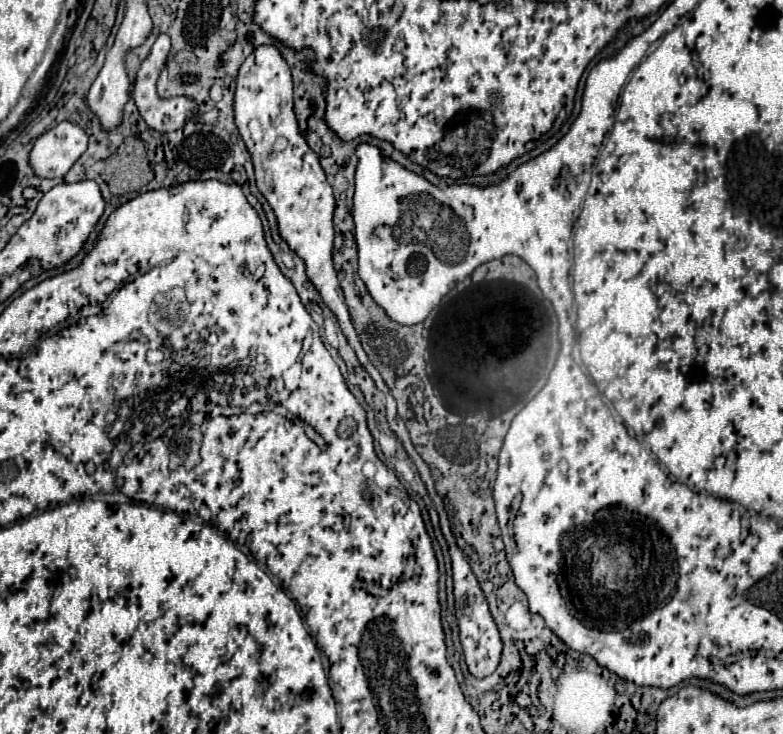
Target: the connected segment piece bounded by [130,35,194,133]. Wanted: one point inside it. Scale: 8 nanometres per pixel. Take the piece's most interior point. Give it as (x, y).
(163, 115)

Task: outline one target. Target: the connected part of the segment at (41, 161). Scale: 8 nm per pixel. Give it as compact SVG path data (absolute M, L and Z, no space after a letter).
M62 121L36 139L30 151L30 167L42 179L64 177L86 151L86 145L88 135L78 125Z

